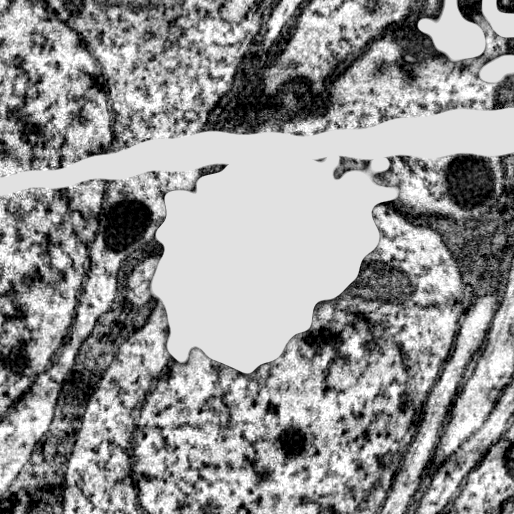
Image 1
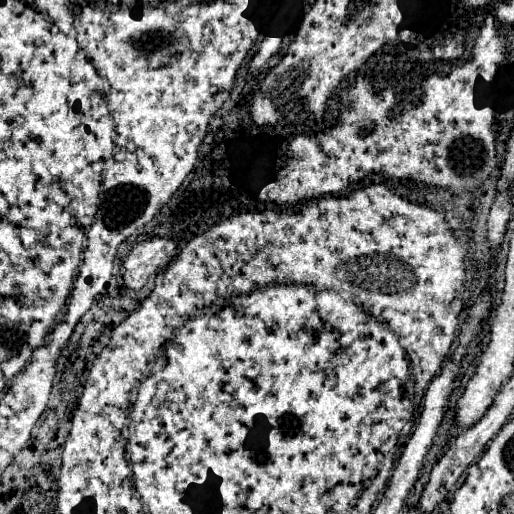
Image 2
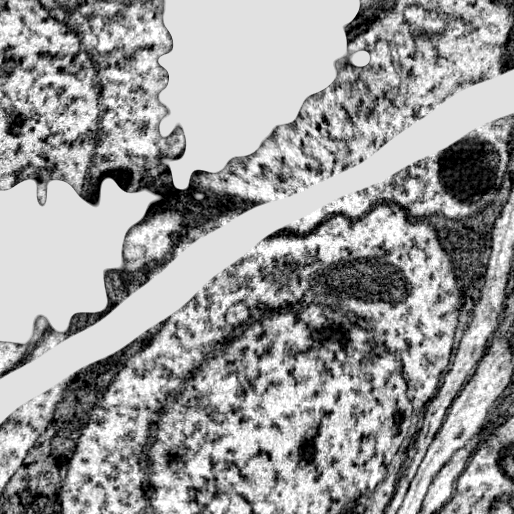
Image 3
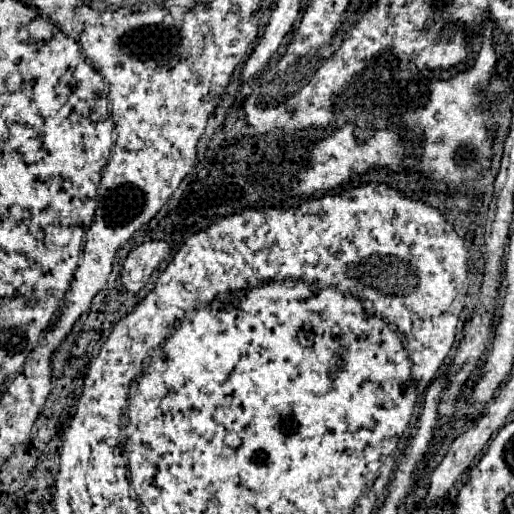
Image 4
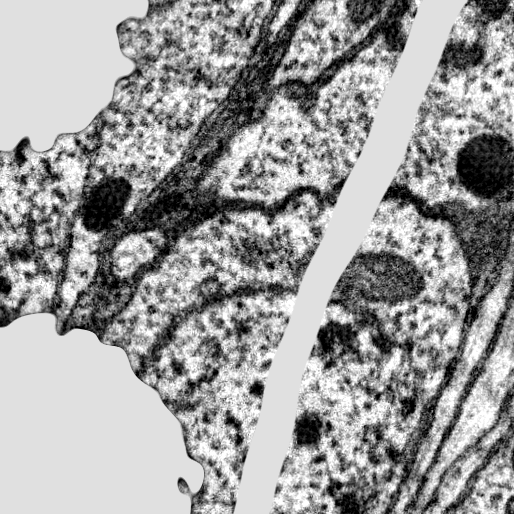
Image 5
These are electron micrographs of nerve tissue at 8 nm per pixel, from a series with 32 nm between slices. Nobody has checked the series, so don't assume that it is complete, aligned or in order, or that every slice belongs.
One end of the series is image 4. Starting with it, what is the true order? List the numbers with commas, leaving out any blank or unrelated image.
4, 2, 1, 5, 3

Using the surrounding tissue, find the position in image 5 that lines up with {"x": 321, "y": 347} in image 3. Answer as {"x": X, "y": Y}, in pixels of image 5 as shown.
{"x": 326, "y": 346}

